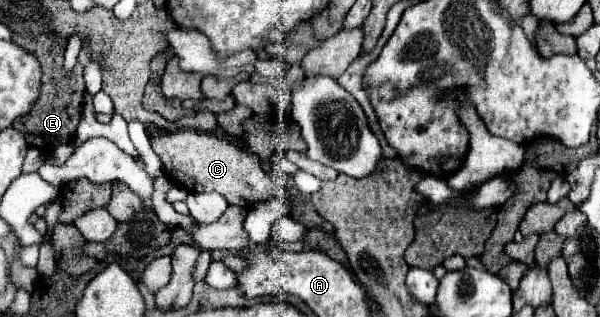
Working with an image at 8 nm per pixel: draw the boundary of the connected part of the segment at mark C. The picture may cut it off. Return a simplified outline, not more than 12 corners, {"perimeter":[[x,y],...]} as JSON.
{"perimeter":[[203,131],[151,137],[171,183],[249,209],[285,197],[259,157]]}

